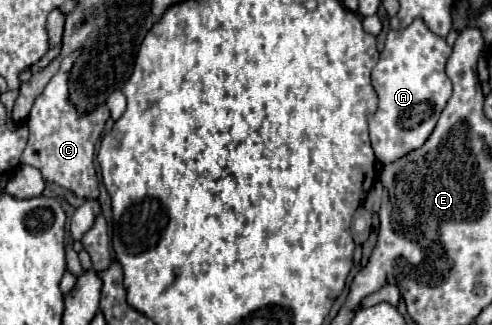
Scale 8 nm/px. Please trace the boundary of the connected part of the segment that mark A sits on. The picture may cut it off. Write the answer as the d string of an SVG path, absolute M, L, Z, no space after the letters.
M422 18L402 30L390 30L378 64L372 68L372 86L378 94L378 112L370 118L370 140L376 160L396 162L410 150L420 148L432 134L448 98L452 96L450 78L444 72L452 48L434 34Z

